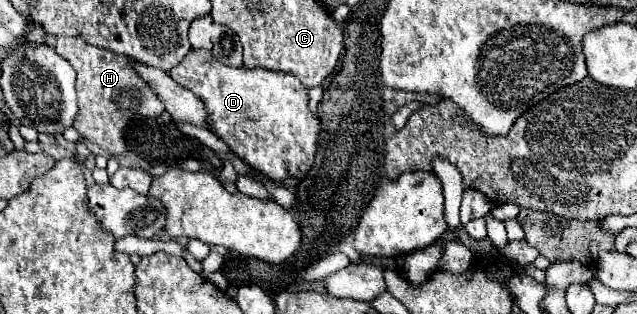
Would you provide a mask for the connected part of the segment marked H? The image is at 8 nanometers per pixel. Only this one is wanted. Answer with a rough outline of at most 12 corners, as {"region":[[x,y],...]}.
{"region":[[73,36],[57,54],[77,72],[73,128],[113,156],[133,118],[165,112],[135,60]]}

